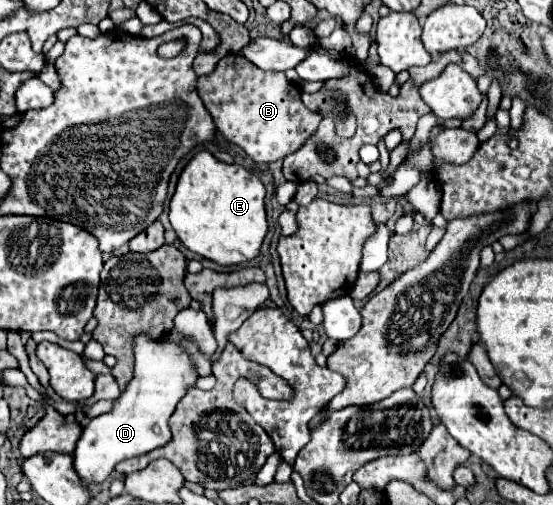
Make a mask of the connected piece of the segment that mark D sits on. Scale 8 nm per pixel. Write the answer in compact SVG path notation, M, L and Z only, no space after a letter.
M140 335L134 339L134 359L134 377L126 391L116 399L114 409L90 419L76 443L74 469L84 483L102 483L120 461L144 455L168 443L168 419L176 403L184 397L184 391L196 381L194 365L174 343L162 343Z

